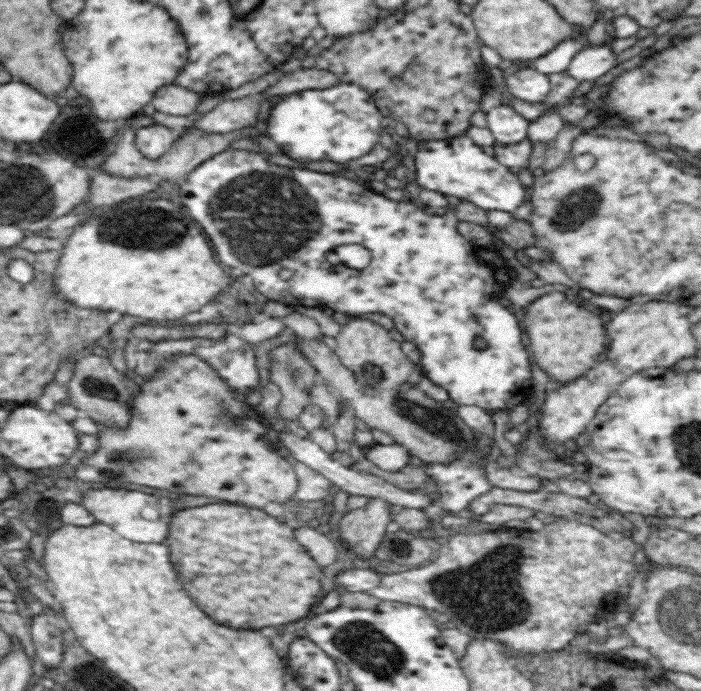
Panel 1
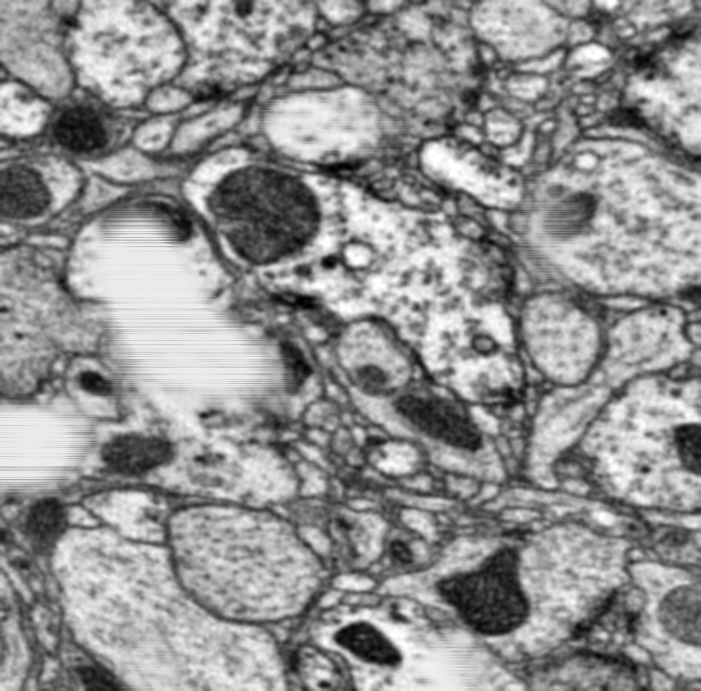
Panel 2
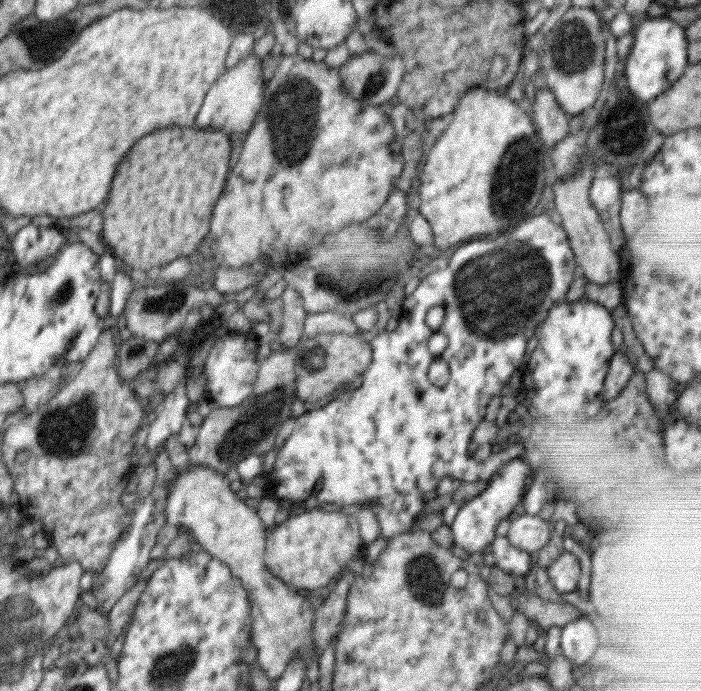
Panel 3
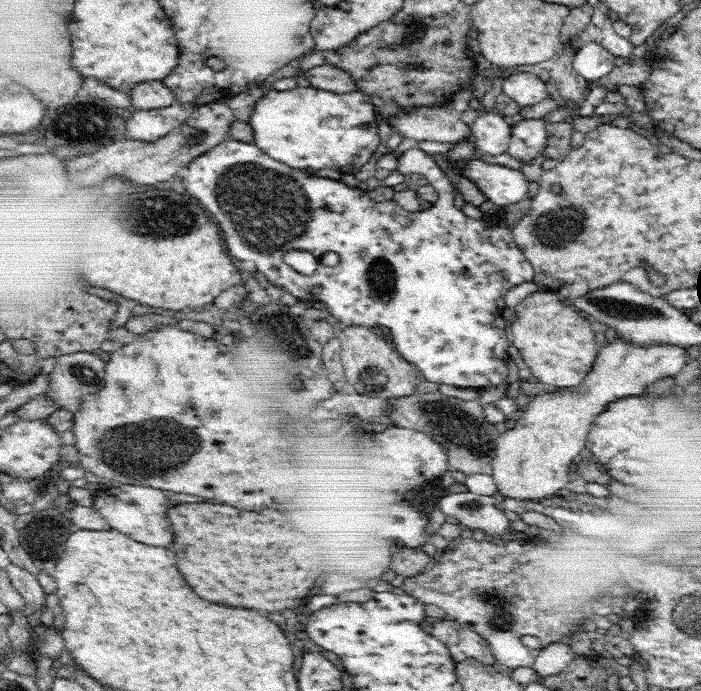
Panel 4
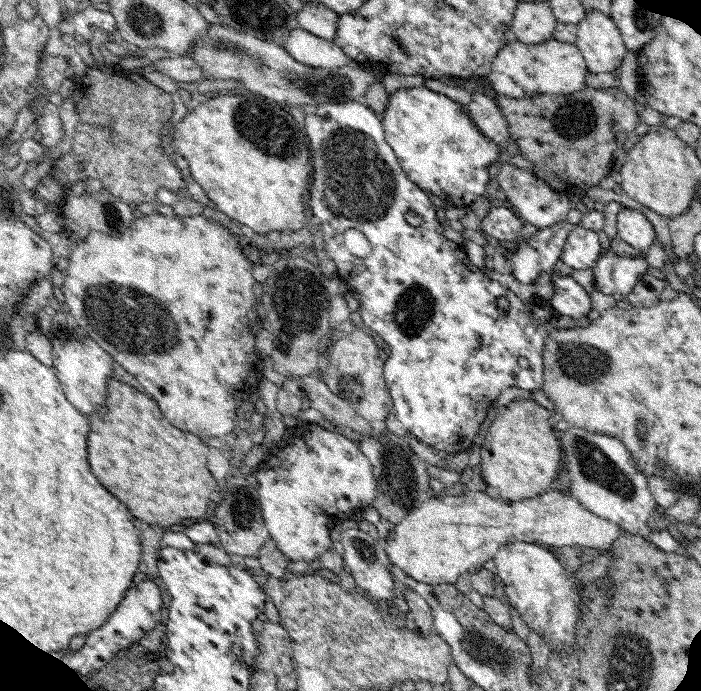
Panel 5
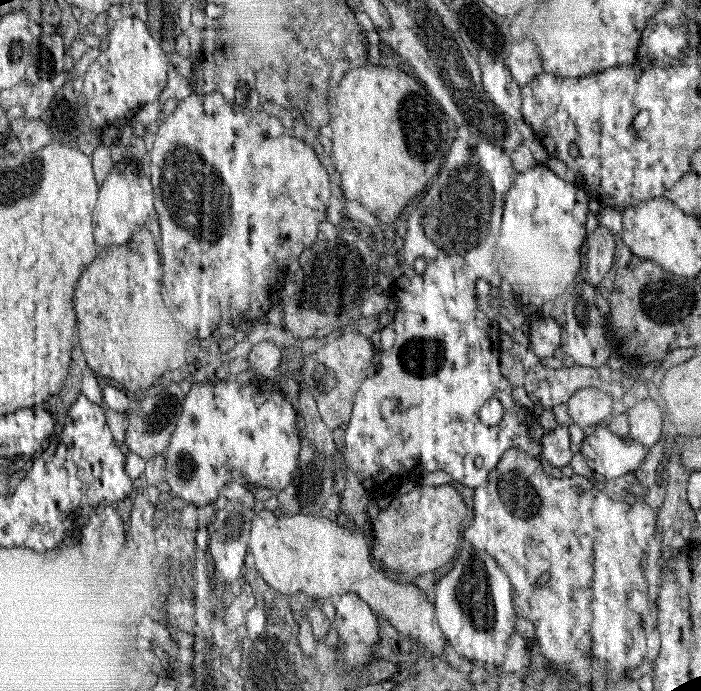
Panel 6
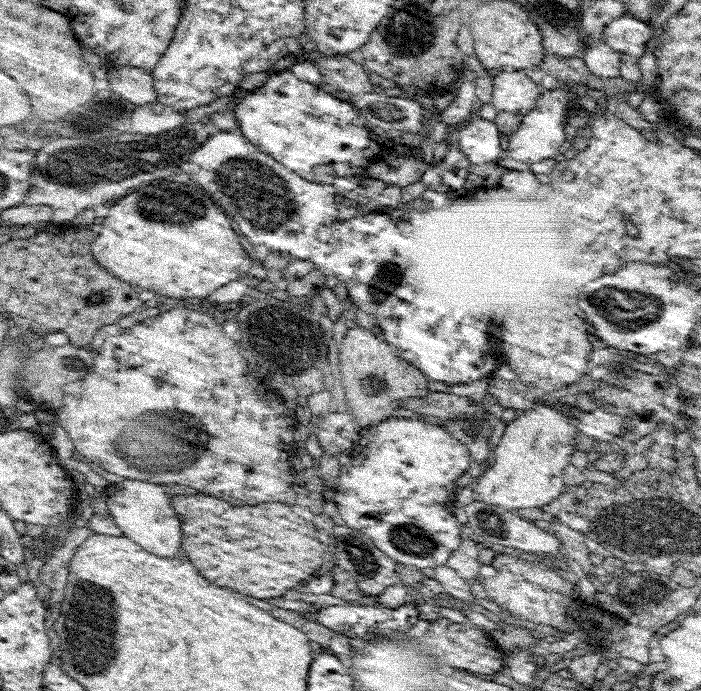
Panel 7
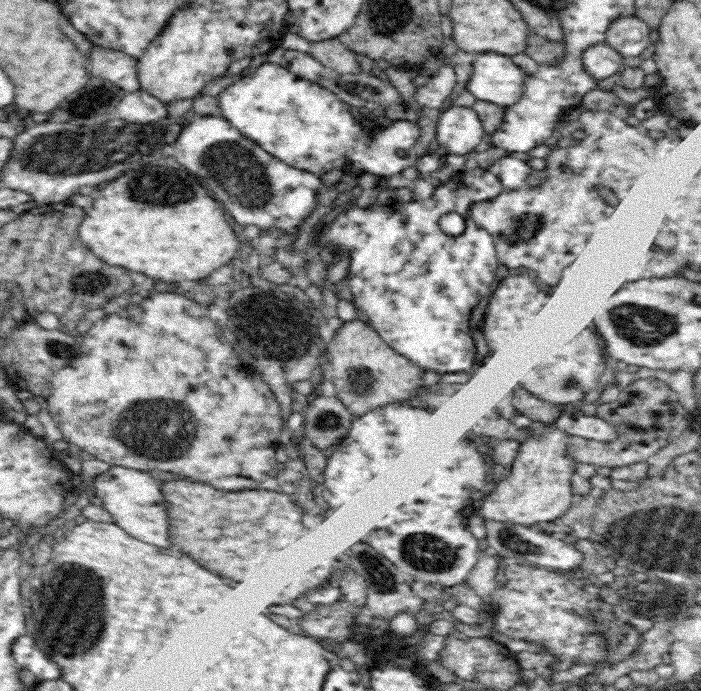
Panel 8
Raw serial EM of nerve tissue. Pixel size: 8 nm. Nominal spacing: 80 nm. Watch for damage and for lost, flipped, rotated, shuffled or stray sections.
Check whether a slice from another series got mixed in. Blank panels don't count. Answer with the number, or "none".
none

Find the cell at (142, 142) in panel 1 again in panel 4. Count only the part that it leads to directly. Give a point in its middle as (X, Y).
(147, 125)

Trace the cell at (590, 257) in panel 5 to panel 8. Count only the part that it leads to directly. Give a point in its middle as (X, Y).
(460, 131)

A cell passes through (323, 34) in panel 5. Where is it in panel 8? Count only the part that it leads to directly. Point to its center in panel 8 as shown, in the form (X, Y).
(122, 69)

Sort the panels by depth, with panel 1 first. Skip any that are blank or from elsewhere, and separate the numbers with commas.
1, 2, 3, 4, 5, 6, 7, 8

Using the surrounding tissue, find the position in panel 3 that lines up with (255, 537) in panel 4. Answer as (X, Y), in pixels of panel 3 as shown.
(184, 211)

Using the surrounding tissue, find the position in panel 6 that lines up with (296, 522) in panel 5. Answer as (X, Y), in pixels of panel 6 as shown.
(200, 453)

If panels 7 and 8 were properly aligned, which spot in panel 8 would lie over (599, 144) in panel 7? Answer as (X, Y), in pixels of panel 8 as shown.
(589, 135)

